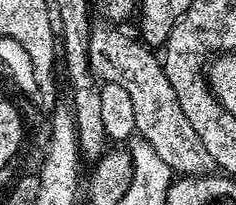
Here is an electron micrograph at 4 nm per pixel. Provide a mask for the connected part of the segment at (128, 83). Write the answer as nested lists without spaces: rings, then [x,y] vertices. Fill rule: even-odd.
[[[120,27],[93,28],[88,37],[88,54],[92,73],[101,82],[117,85],[130,95],[134,103],[134,123],[136,133],[146,143],[150,143],[162,163],[170,167],[173,174],[186,177],[207,177],[217,172],[214,159],[210,159],[210,151],[198,139],[198,134],[186,119],[178,104],[178,95],[174,95],[174,87],[170,87],[170,79],[166,79],[161,58],[156,57],[151,48],[135,36],[127,37]]]

